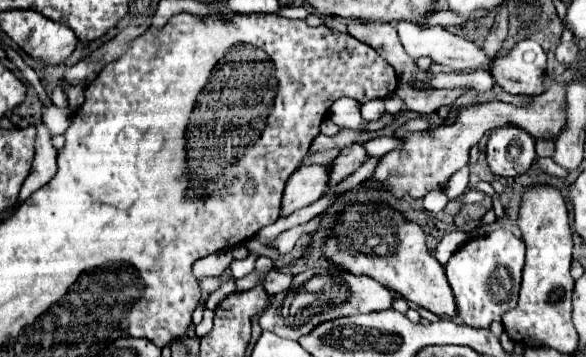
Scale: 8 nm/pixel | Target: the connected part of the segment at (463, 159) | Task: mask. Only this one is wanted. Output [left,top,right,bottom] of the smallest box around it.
[365,82,567,198]

